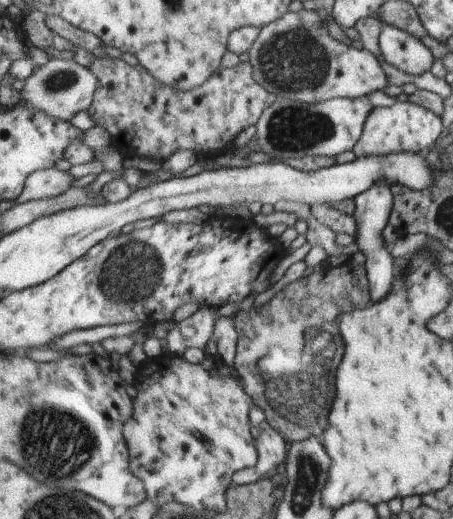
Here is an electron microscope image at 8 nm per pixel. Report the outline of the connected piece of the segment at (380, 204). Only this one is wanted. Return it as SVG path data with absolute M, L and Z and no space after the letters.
M377 183L365 192L358 194L354 201L356 209L354 219L356 220L357 232L355 234L355 245L353 248L360 250L366 256L367 272L370 277L372 299L377 302L390 291L393 280L393 258L387 250L387 244L383 240L383 228L387 226L391 208L394 208L394 195L391 186L387 183Z

